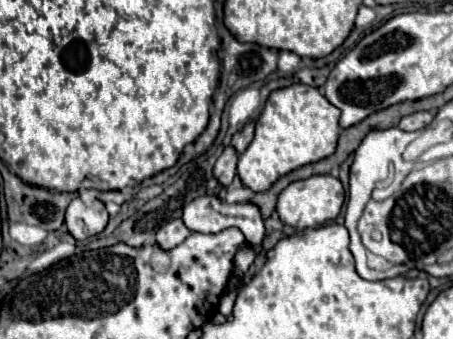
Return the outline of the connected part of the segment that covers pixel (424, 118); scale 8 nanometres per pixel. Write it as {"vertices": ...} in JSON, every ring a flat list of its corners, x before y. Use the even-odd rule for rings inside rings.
{"vertices":[[418,111,418,113,402,117,402,121,398,123,398,127,406,129,406,131,418,131,418,129,424,129,432,121,432,117,434,115,430,111]]}

